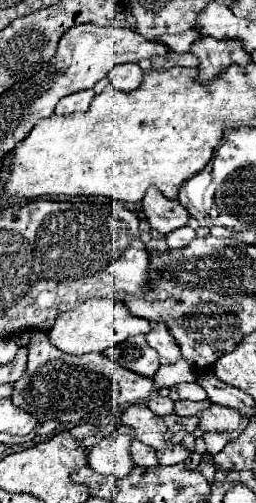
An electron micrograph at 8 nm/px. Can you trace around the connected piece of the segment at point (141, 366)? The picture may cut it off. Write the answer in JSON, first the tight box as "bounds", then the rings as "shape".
{"bounds":[104,336,160,376],"shape":[[[132,336],[128,340],[124,340],[118,346],[112,346],[104,352],[106,358],[118,362],[120,366],[136,372],[136,374],[144,374],[144,376],[154,376],[160,362],[158,362],[158,354],[154,354],[154,350],[148,346],[144,336]]]}

